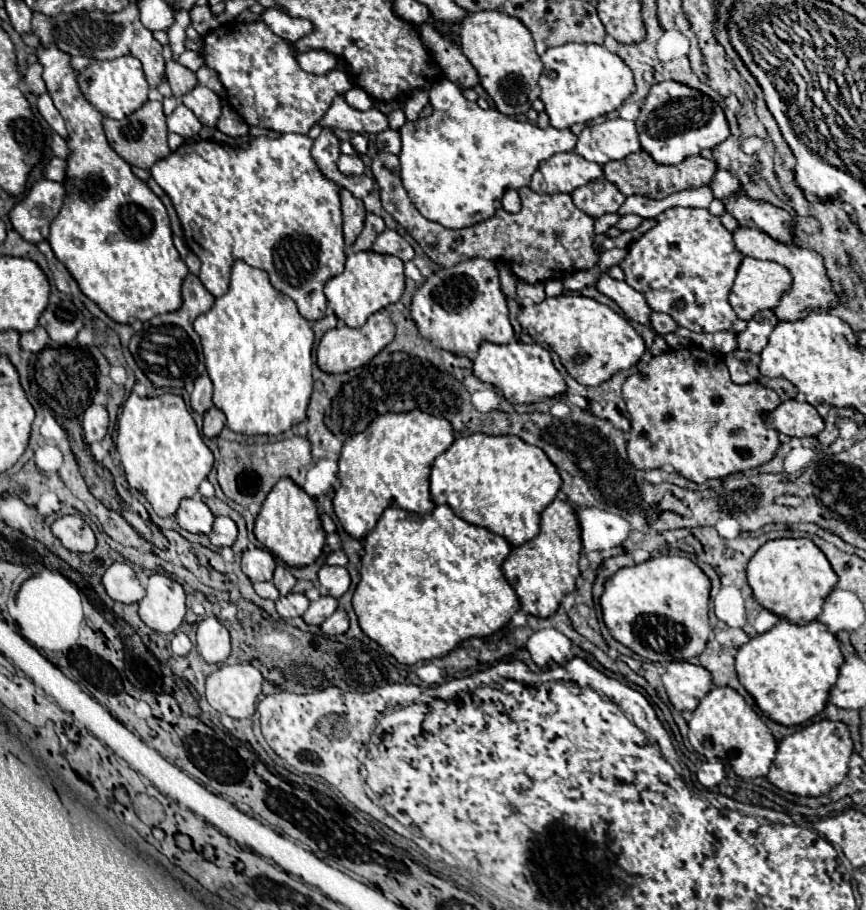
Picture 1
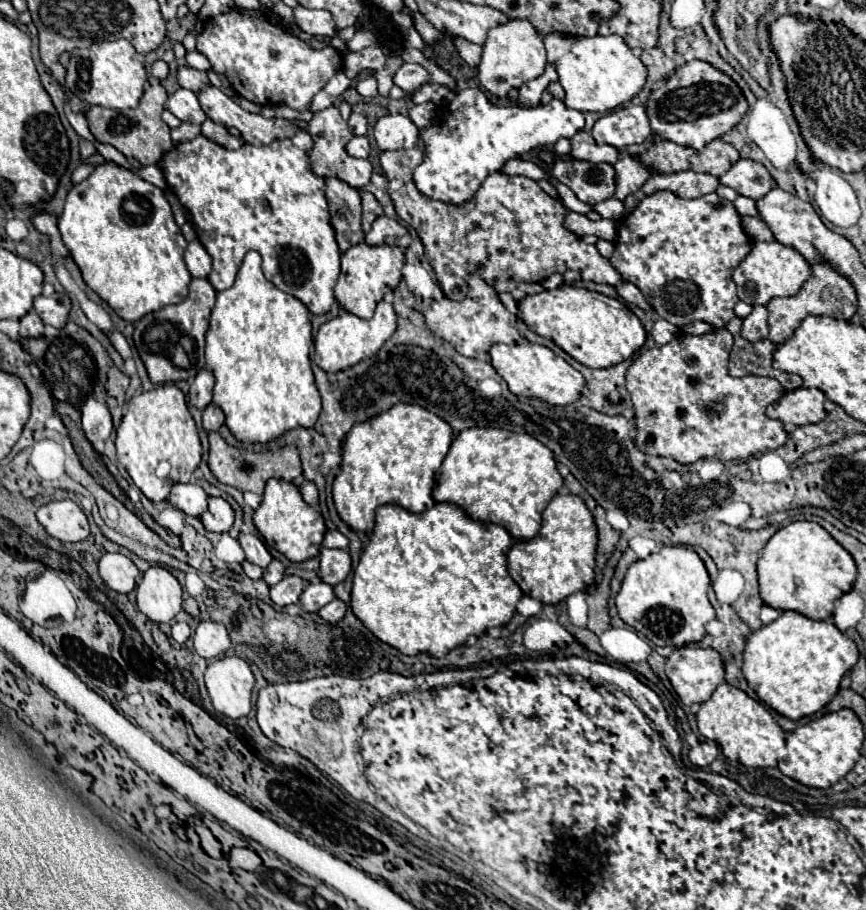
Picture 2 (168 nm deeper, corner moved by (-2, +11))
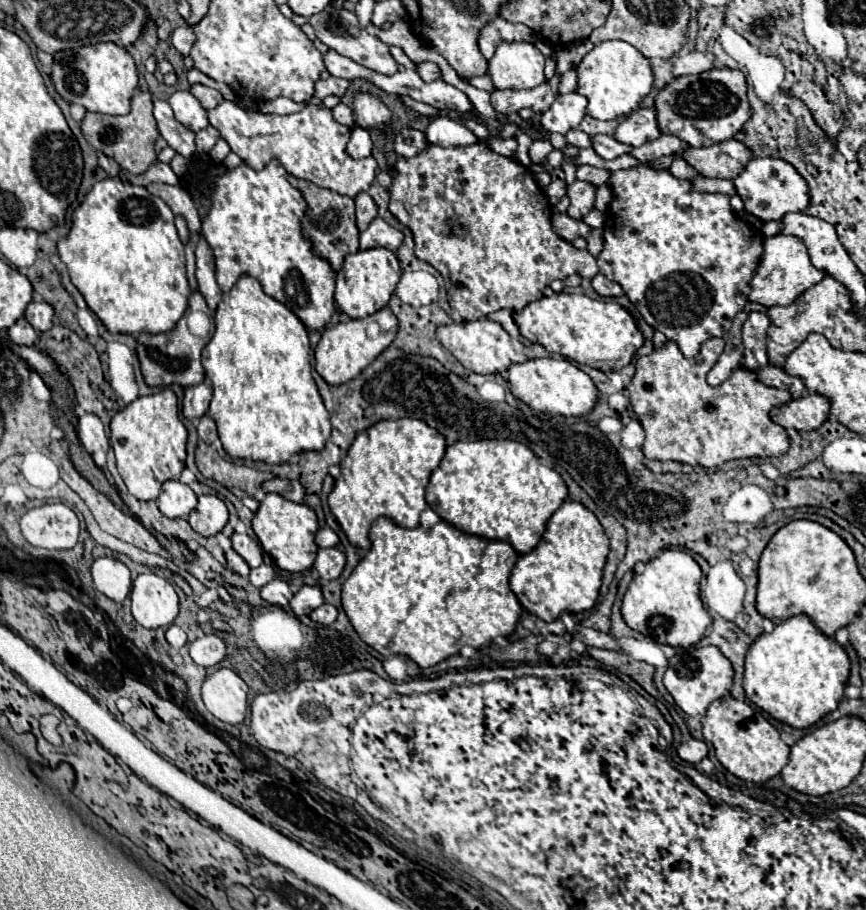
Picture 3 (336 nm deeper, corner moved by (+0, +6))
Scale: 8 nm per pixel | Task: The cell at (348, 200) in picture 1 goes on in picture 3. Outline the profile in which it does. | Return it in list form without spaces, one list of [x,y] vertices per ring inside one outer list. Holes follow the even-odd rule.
[[[292,175],[288,179],[294,187],[298,187],[302,191],[302,195],[306,199],[308,211],[302,217],[302,233],[312,243],[314,255],[320,257],[320,259],[326,259],[330,263],[332,271],[340,271],[340,267],[344,263],[344,257],[358,251],[360,233],[358,233],[356,219],[354,219],[354,199],[338,195],[330,189],[316,187],[314,183],[304,181],[304,179],[296,179]]]

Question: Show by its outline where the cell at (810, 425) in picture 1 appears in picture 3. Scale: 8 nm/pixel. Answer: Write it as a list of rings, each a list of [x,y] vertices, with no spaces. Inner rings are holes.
[[[806,395],[772,409],[770,417],[784,429],[812,431],[818,429],[828,419],[828,411],[830,401],[824,395]]]

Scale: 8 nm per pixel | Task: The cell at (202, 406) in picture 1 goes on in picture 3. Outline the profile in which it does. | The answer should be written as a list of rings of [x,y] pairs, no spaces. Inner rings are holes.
[[[208,383],[186,387],[184,401],[182,401],[184,417],[186,419],[200,419],[202,415],[206,415],[208,405],[210,405],[210,397],[212,397],[212,389]]]

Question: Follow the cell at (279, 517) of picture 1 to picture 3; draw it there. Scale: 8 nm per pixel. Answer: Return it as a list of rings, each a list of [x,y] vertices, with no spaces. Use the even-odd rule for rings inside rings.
[[[266,493],[264,499],[260,501],[258,511],[254,513],[252,529],[264,551],[274,559],[274,563],[280,569],[298,573],[298,571],[308,571],[314,565],[314,557],[318,551],[318,545],[314,541],[318,531],[318,521],[316,513],[308,505],[288,501],[276,493]]]

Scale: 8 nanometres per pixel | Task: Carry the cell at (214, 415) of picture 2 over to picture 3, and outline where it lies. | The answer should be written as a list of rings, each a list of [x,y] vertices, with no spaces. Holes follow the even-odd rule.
[[[204,415],[200,421],[198,421],[198,437],[206,443],[206,445],[210,445],[210,443],[214,443],[216,439],[218,439],[218,433],[216,433],[216,423],[208,417],[208,415]]]

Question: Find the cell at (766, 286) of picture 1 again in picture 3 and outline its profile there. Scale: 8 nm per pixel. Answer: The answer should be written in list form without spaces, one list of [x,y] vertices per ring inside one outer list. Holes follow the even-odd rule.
[[[780,233],[776,237],[770,237],[770,239],[764,241],[764,255],[762,255],[758,271],[756,271],[756,275],[750,283],[752,293],[748,295],[748,301],[762,303],[766,307],[790,305],[800,293],[804,293],[812,285],[820,283],[824,277],[826,277],[826,273],[816,269],[810,263],[808,249],[806,249],[802,239],[798,239],[794,235],[782,235]]]

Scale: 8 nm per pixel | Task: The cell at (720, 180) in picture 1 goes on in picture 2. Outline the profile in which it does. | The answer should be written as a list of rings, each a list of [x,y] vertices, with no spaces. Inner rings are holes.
[[[740,158],[736,164],[732,164],[732,168],[724,176],[720,176],[720,184],[752,200],[760,200],[770,192],[770,188],[776,186],[772,176],[762,164],[744,158]]]

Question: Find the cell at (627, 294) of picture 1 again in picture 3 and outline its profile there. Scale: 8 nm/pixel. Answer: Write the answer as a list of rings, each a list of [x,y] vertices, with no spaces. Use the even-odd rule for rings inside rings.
[[[474,143],[474,145],[466,145],[466,147],[438,147],[438,145],[428,145],[422,153],[418,153],[416,157],[398,157],[398,177],[392,179],[392,187],[390,187],[390,213],[402,223],[406,225],[412,235],[414,235],[414,253],[420,261],[430,263],[442,277],[444,277],[444,287],[448,291],[448,301],[450,307],[454,311],[458,311],[466,321],[478,321],[494,311],[500,309],[512,309],[512,311],[520,311],[524,309],[530,301],[536,301],[542,297],[544,287],[548,287],[554,279],[566,279],[572,273],[580,273],[582,277],[590,279],[594,277],[594,273],[598,273],[596,267],[596,259],[588,253],[588,251],[578,251],[576,247],[572,247],[572,243],[564,241],[562,237],[558,237],[552,231],[550,225],[550,203],[546,197],[546,191],[540,187],[540,183],[534,179],[534,173],[520,165],[518,161],[514,161],[512,157],[502,157],[498,153],[494,153],[486,143]]]

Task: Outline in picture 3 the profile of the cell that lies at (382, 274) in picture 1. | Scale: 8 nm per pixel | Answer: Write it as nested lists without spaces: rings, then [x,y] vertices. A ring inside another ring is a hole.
[[[374,247],[368,251],[356,251],[356,253],[346,257],[344,267],[336,273],[334,299],[336,299],[338,307],[348,317],[352,317],[352,319],[368,317],[368,315],[372,315],[378,309],[388,305],[400,275],[402,275],[402,269],[400,269],[400,263],[392,251],[388,251],[384,247]]]

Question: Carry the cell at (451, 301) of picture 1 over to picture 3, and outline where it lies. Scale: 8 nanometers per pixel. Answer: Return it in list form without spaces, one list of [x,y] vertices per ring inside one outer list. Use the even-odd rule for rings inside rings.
[[[480,319],[480,321],[460,323],[460,325],[458,323],[444,325],[444,327],[438,327],[436,337],[466,369],[480,375],[506,375],[510,365],[528,361],[528,355],[522,351],[524,347],[514,343],[514,339],[496,321]]]

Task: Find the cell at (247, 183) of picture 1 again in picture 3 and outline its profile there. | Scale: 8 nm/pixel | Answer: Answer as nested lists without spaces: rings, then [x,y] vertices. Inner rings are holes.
[[[278,159],[270,161],[262,171],[250,169],[246,163],[242,163],[236,169],[224,169],[222,165],[212,165],[212,163],[198,163],[190,161],[188,171],[184,173],[182,181],[192,187],[200,179],[206,179],[212,183],[212,209],[208,217],[202,221],[202,231],[212,247],[214,253],[214,263],[216,263],[216,281],[222,291],[230,291],[232,285],[242,277],[250,275],[256,277],[262,285],[262,289],[286,305],[308,329],[324,329],[334,313],[334,273],[330,265],[312,255],[310,241],[302,235],[300,229],[300,219],[306,211],[306,201],[302,201],[302,193],[288,183],[288,173],[280,165]]]

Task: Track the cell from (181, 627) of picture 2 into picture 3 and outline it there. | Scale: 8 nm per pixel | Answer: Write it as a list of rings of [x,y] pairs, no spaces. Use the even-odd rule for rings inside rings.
[[[170,625],[168,631],[166,631],[166,641],[172,647],[176,647],[176,649],[184,647],[186,645],[186,633],[184,633],[184,629],[180,629],[178,625]]]

